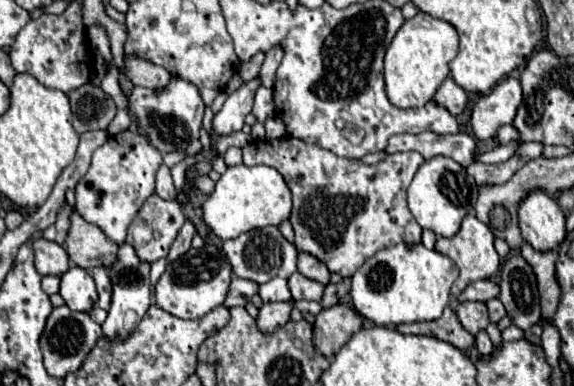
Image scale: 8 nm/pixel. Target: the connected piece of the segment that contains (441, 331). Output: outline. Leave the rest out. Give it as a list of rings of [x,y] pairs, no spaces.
[[[446,307],[440,319],[424,321],[424,323],[408,323],[408,325],[396,325],[396,329],[404,335],[430,335],[436,339],[442,339],[446,343],[456,345],[458,349],[468,349],[474,343],[474,337],[462,327],[456,313]]]

